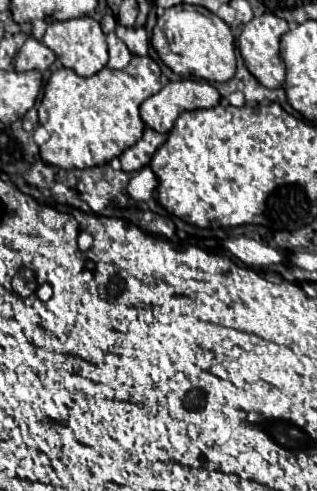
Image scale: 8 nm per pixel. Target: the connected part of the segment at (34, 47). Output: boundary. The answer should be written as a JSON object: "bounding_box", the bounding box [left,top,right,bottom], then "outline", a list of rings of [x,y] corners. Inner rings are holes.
{"bounding_box":[16,37,56,71],"outline":[[[28,37],[16,55],[16,71],[46,71],[54,63],[56,55],[38,39]]]}

